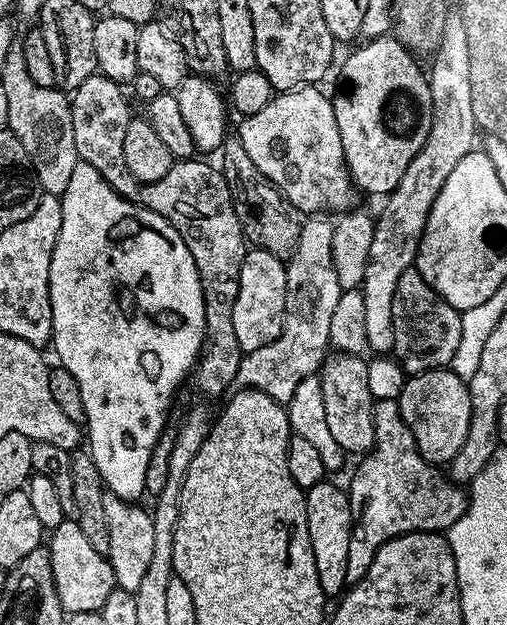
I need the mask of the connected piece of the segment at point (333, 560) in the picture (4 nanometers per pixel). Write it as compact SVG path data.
M330 480L318 482L306 491L309 544L313 544L313 561L317 563L317 580L324 595L339 596L344 593L349 564L349 536L353 525L351 500L346 489L334 486Z

